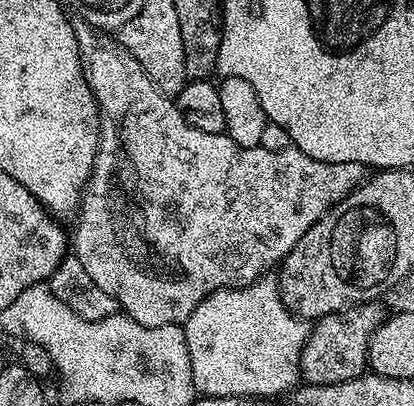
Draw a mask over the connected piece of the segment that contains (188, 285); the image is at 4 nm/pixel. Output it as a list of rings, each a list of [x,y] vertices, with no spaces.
[[[76,16],[71,21],[75,40],[79,46],[84,80],[91,89],[92,96],[96,99],[96,109],[100,112],[100,148],[104,150],[108,148],[109,152],[108,160],[97,159],[96,167],[92,169],[92,176],[88,179],[88,186],[82,193],[76,236],[74,232],[74,255],[82,262],[82,266],[86,266],[86,274],[94,278],[94,283],[102,290],[106,290],[110,298],[116,300],[117,309],[134,322],[151,328],[167,324],[183,325],[207,296],[212,296],[221,288],[238,288],[245,284],[256,283],[267,273],[264,272],[267,268],[275,269],[287,258],[290,250],[294,250],[298,238],[302,238],[302,234],[306,234],[306,230],[310,230],[314,222],[321,220],[340,200],[345,200],[355,188],[364,183],[366,168],[358,162],[315,160],[295,146],[277,152],[261,147],[239,148],[226,134],[206,134],[202,130],[194,130],[194,126],[184,121],[175,103],[152,85],[142,66],[138,65],[137,60],[128,51],[119,45],[108,46],[97,40],[99,33],[84,19]]]

